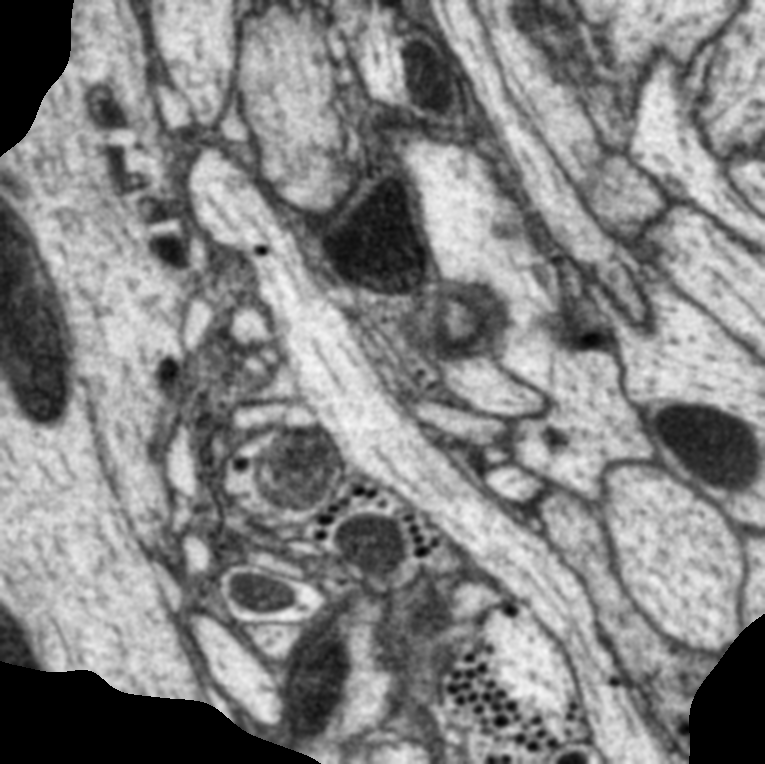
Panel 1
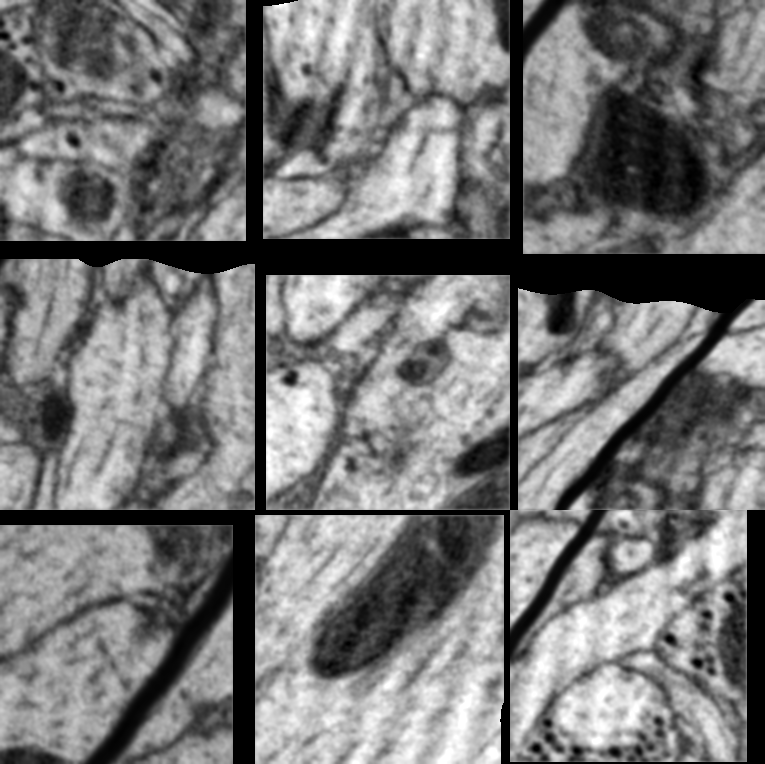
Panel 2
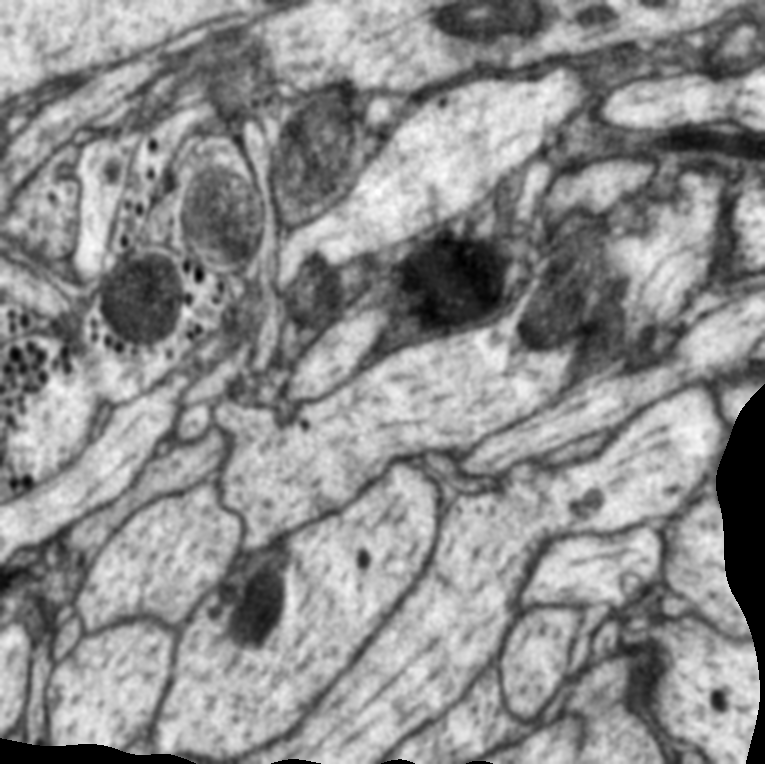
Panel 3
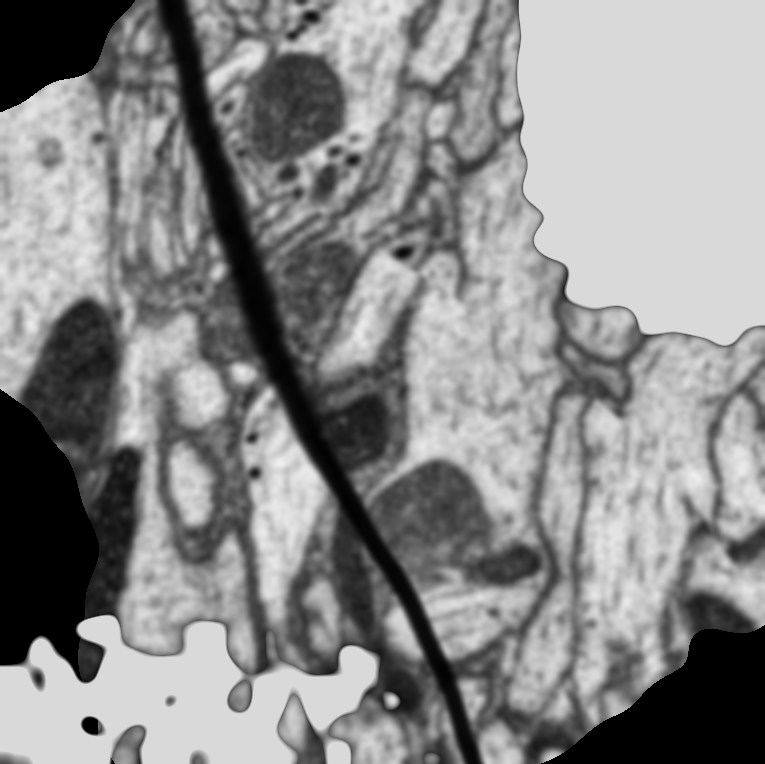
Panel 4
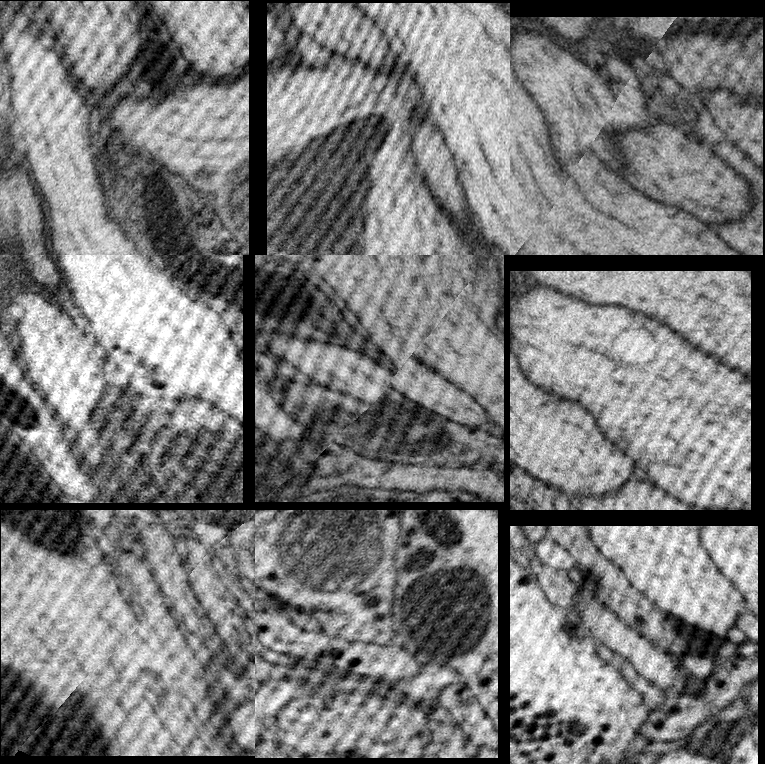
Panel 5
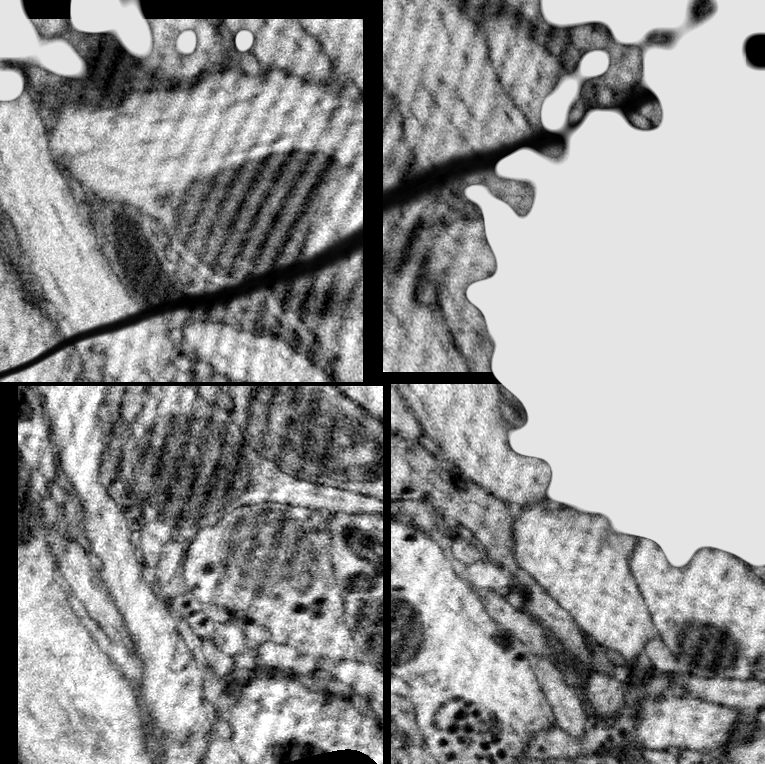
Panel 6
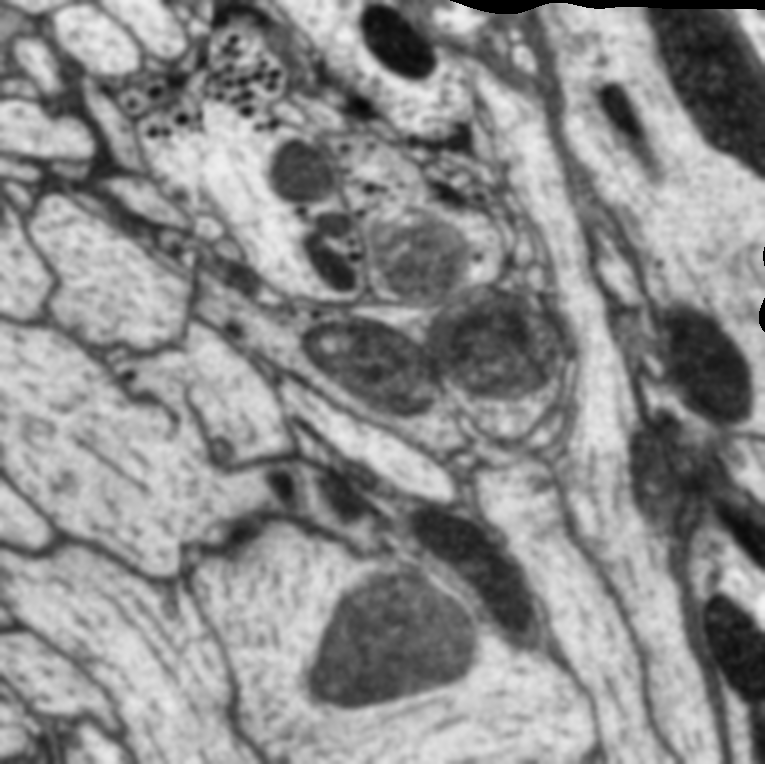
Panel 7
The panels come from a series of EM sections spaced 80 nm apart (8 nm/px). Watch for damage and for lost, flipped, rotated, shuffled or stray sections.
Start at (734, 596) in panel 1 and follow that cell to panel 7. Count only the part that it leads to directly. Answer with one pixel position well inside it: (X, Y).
(110, 291)

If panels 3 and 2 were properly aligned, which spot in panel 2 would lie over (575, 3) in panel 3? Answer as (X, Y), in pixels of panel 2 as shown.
(436, 380)

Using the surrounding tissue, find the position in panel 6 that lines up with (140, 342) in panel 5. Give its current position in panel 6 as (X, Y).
(104, 346)

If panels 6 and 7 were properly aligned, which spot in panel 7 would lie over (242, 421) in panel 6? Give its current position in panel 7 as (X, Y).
(429, 381)

